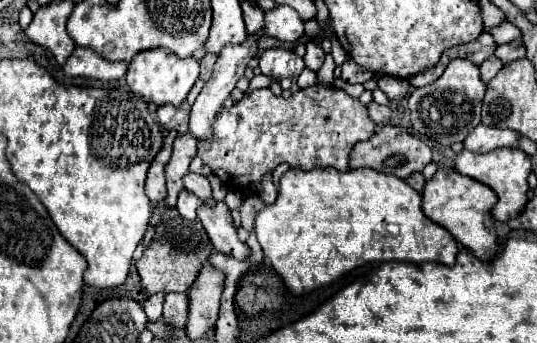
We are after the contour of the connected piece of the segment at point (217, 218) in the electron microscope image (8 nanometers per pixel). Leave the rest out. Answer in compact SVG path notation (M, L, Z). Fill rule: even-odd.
M225 202L203 204L197 210L197 218L207 230L209 240L217 252L233 256L237 260L245 260L249 256L249 248L237 238L237 228L233 226L231 210Z

